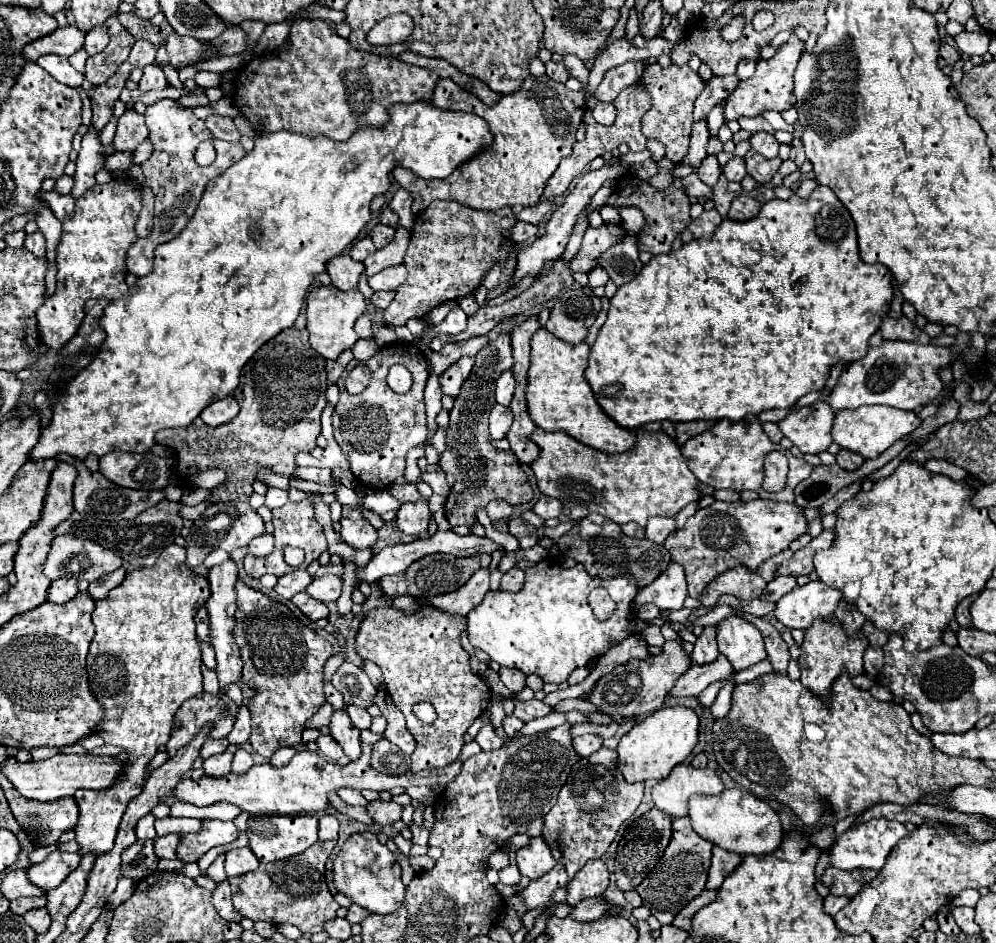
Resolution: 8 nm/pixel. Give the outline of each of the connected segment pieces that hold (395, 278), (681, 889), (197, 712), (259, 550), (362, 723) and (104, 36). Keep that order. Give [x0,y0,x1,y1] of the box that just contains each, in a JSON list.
[[367,266,407,290],[637,818,713,924],[167,692,235,756],[247,534,275,556],[345,706,371,730],[83,24,109,56]]

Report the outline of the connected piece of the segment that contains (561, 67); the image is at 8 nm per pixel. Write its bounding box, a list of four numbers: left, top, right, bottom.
[547,62,569,82]

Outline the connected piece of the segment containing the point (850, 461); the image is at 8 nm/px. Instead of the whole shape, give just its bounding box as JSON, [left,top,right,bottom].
[835,450,865,470]

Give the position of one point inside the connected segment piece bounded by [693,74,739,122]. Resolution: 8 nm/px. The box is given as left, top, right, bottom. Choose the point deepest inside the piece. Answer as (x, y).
(717, 89)

